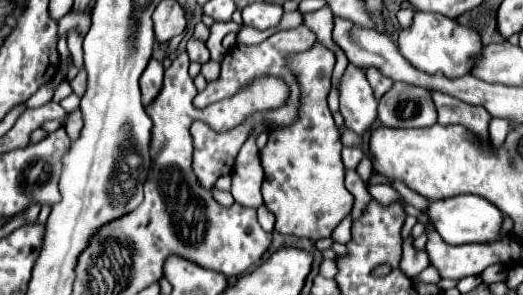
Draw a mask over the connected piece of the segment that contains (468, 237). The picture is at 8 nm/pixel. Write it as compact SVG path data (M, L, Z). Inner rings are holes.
M460 194L460 196L428 202L424 214L428 216L428 222L436 228L436 232L442 236L442 240L448 244L492 242L498 238L502 226L502 212L486 198L474 194Z

